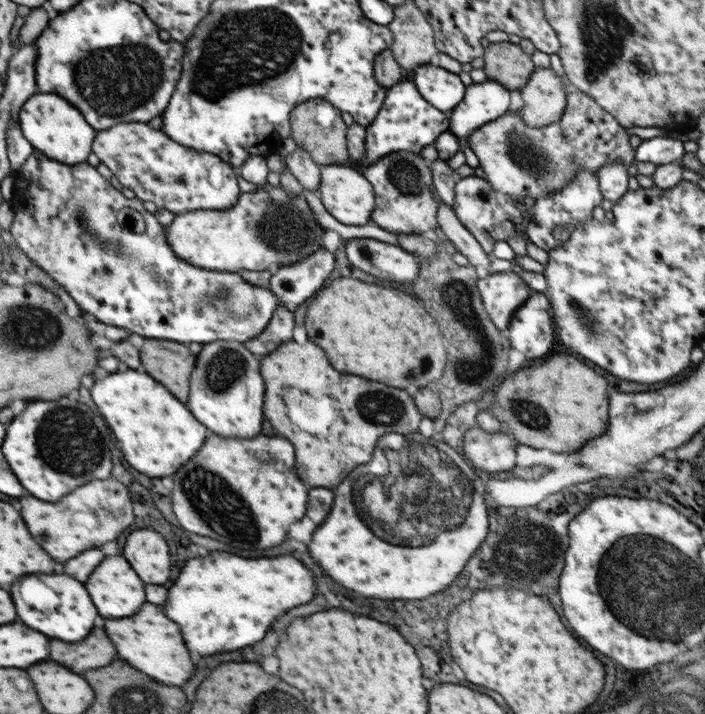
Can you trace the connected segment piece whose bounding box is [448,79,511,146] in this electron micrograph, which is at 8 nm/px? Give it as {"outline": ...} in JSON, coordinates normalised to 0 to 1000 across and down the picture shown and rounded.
{"outline":[[[691,111],[691,113],[684,116],[670,116],[668,120],[664,120],[664,123],[660,125],[660,134],[658,139],[654,141],[654,146],[650,146],[650,150],[644,151],[637,158],[637,179],[638,185],[644,186],[647,189],[647,193],[652,196],[652,204],[654,204],[654,195],[660,195],[661,200],[665,202],[667,196],[667,186],[672,183],[672,181],[678,181],[684,178],[684,175],[704,168],[708,162],[712,162],[713,160],[718,160],[718,157],[722,157],[723,154],[723,127],[721,127],[712,116],[706,113],[699,113],[698,111]]]}

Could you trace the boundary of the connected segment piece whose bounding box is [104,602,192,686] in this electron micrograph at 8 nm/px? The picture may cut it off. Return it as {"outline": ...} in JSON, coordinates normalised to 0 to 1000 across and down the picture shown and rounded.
{"outline":[[[204,846],[196,863],[153,868],[148,866],[148,885],[162,899],[167,919],[199,941],[216,947],[235,961],[255,961],[272,947],[272,924],[258,902],[252,877],[233,863],[233,857],[218,846]]]}

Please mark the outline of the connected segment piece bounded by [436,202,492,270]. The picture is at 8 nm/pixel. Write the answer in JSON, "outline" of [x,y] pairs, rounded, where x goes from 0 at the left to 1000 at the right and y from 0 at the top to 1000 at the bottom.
{"outline":[[[624,283],[618,297],[621,317],[637,333],[652,356],[658,356],[667,371],[695,375],[698,360],[684,347],[684,343],[672,333],[672,329],[650,308],[643,289],[633,289]]]}

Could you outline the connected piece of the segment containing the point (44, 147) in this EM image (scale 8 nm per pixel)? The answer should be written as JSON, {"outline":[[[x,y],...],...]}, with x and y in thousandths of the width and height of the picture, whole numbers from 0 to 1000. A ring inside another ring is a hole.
{"outline":[[[52,129],[40,143],[31,146],[26,165],[34,193],[43,199],[48,209],[60,211],[72,224],[79,224],[88,230],[123,228],[125,218],[130,213],[128,207],[132,207],[130,199],[133,199],[136,182],[91,137],[85,137],[79,132]]]}

